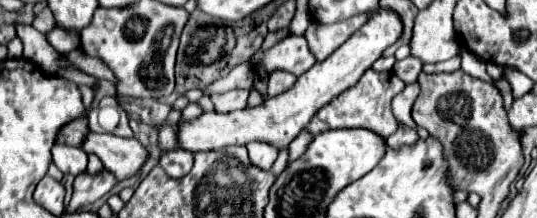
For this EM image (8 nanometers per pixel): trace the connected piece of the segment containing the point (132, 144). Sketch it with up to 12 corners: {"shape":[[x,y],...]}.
{"shape":[[89,132],[81,144],[119,180],[149,158],[135,138]]}

